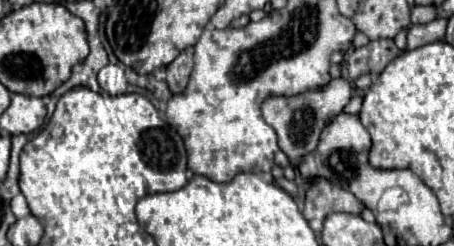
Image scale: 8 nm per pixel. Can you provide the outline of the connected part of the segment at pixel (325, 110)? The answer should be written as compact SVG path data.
M334 78L326 86L322 86L322 90L308 90L306 94L296 94L290 98L282 96L266 98L266 102L262 102L262 118L276 130L280 150L292 162L298 162L302 156L310 154L316 148L322 128L342 112L350 96L352 96L350 82L346 78Z

